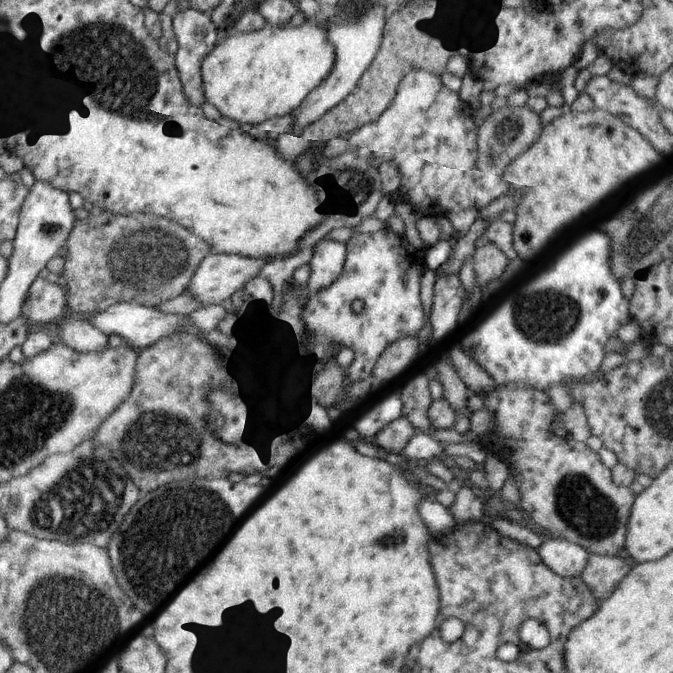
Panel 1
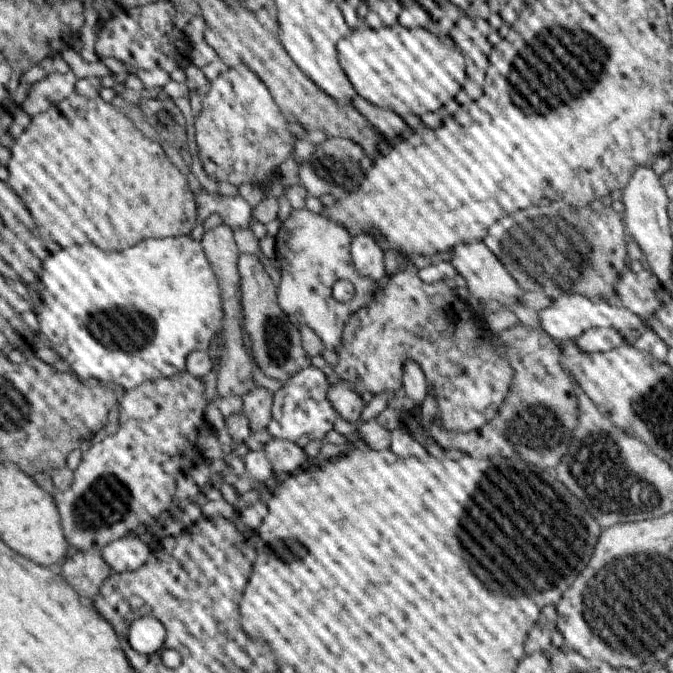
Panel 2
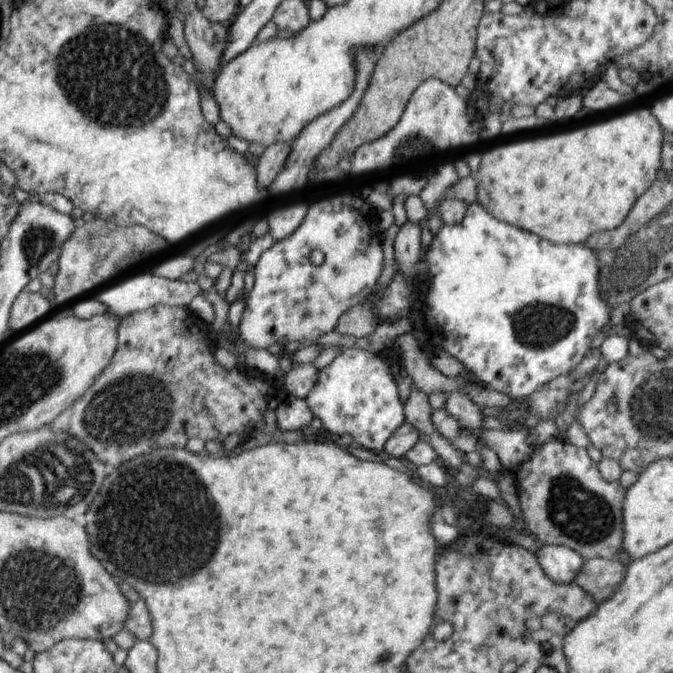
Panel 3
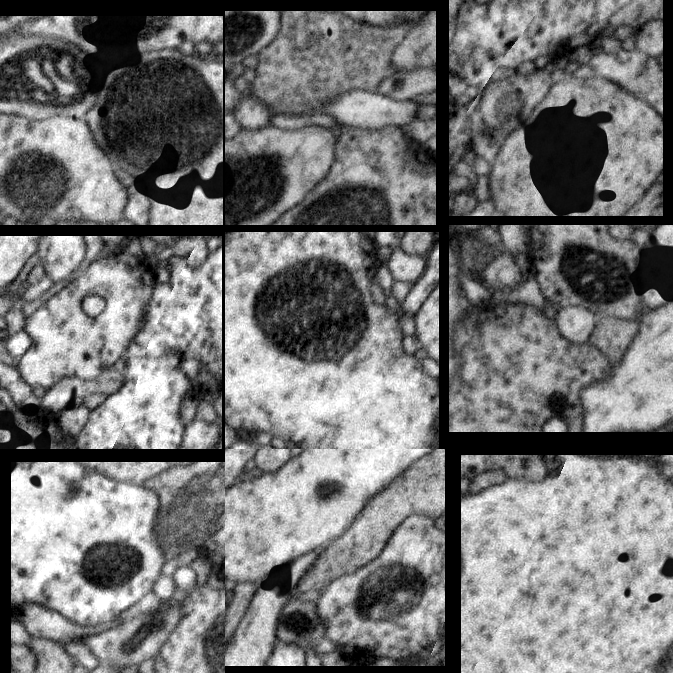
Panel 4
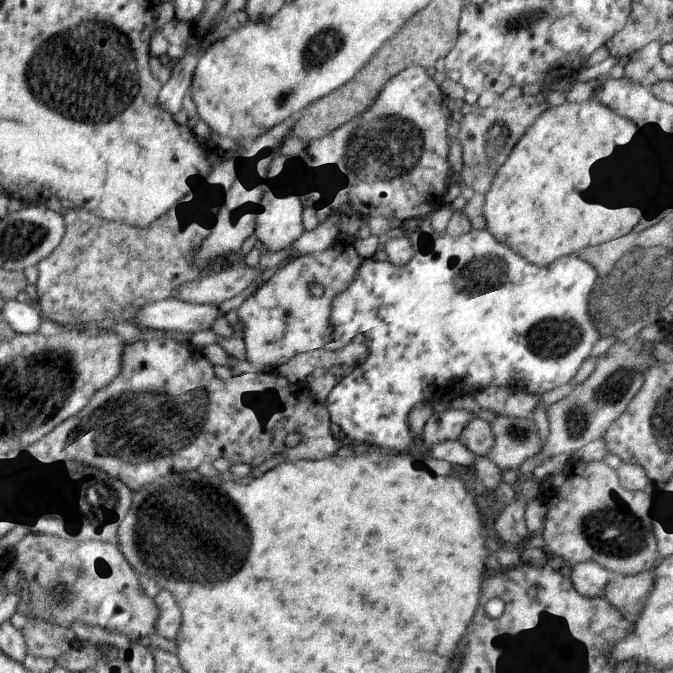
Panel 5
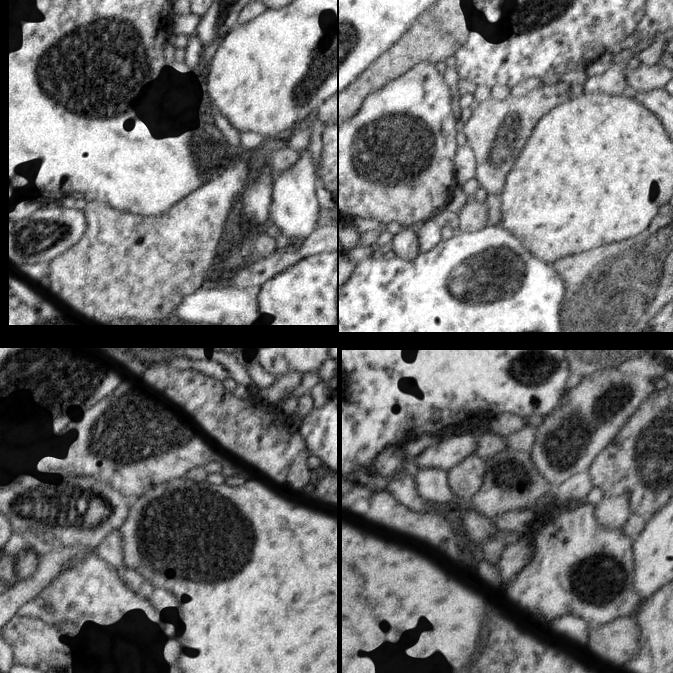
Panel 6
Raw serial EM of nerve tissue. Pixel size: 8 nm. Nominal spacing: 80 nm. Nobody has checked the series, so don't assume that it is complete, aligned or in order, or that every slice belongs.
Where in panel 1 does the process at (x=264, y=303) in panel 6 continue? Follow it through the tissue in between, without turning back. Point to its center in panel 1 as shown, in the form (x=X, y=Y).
(x=384, y=271)

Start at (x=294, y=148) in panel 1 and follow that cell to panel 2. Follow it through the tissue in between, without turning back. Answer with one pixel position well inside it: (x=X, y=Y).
(x=387, y=124)

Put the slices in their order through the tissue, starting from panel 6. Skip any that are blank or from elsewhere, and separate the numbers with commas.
6, 5, 4, 3, 1, 2

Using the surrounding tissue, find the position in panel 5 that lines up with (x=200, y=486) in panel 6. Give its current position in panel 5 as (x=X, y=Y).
(x=204, y=487)

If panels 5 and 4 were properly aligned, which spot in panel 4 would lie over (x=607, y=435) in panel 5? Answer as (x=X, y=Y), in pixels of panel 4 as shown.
(x=160, y=665)

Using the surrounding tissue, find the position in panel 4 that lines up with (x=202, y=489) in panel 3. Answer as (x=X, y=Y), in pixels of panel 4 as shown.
(x=199, y=82)

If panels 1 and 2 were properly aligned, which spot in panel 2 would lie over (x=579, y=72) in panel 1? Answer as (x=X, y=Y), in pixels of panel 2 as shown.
(x=90, y=63)

